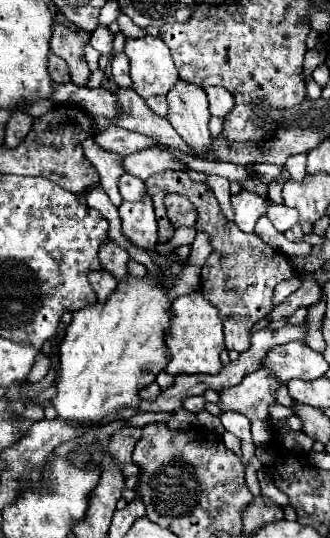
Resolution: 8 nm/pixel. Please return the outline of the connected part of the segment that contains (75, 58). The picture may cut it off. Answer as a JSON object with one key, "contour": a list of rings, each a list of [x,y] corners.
{"contour":[[[63,22],[55,24],[53,38],[51,38],[51,50],[69,64],[71,82],[79,86],[83,86],[91,76],[85,56],[83,56],[83,50],[89,44],[89,40],[91,40],[91,34],[81,28],[77,30],[75,26],[67,26]]]}

